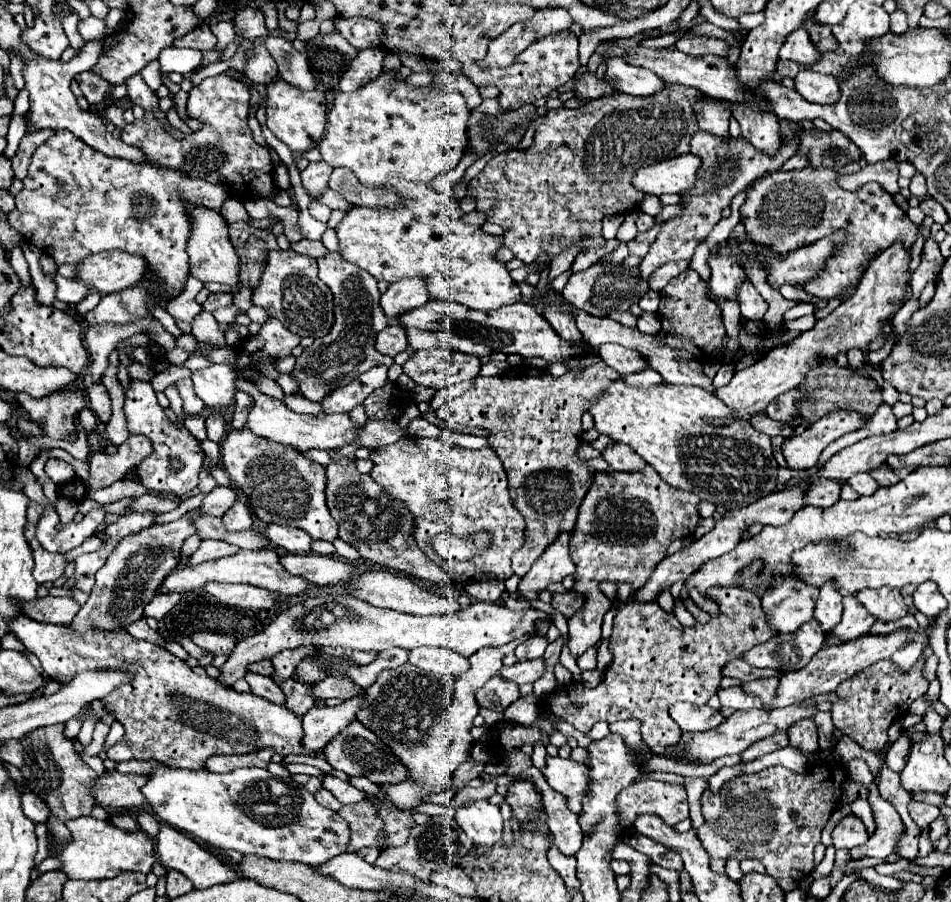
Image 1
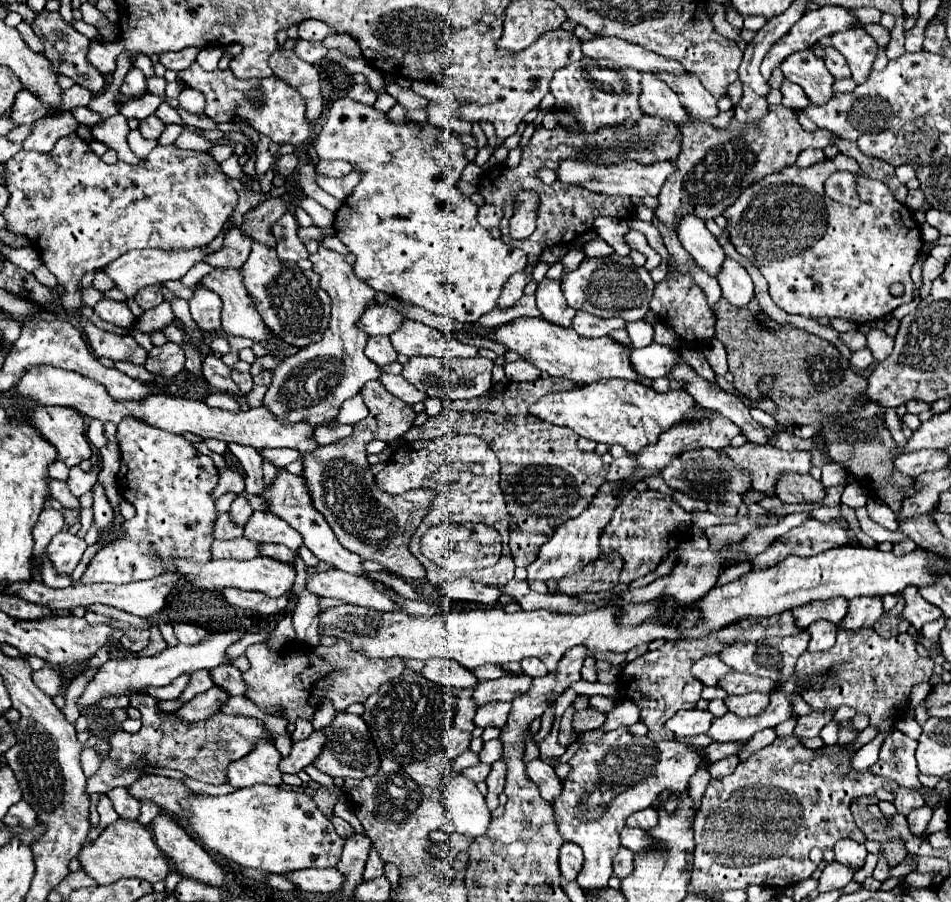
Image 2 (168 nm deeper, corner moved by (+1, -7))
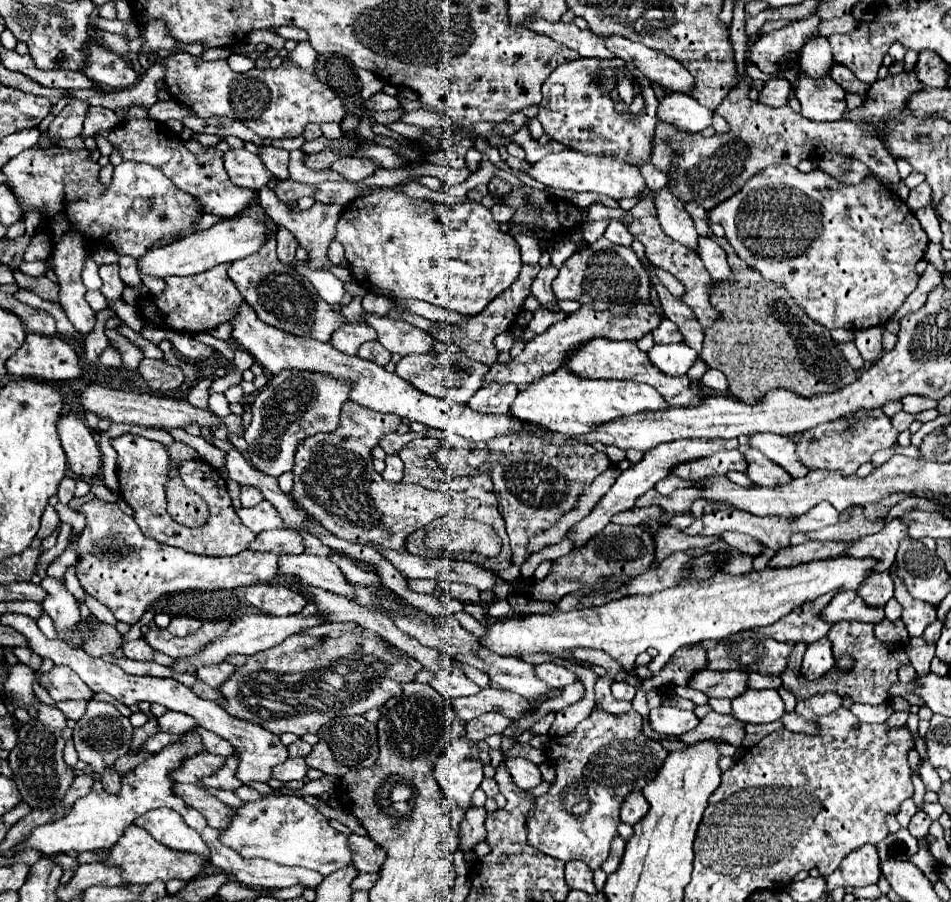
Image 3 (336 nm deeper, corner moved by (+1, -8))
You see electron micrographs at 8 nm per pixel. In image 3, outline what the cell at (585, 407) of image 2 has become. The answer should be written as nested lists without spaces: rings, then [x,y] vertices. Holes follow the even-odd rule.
[[[565,367],[527,385],[523,391],[519,391],[517,399],[511,405],[511,413],[517,419],[573,437],[587,435],[595,427],[619,417],[627,417],[643,411],[667,411],[667,409],[669,403],[659,395],[659,391],[655,391],[655,387],[647,383],[579,379],[577,375],[571,375],[571,371],[567,371]]]

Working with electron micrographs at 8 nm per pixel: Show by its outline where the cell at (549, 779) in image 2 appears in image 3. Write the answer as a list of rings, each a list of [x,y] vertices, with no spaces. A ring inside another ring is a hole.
[[[507,759],[507,767],[513,783],[521,789],[535,789],[543,781],[539,767],[529,759]]]

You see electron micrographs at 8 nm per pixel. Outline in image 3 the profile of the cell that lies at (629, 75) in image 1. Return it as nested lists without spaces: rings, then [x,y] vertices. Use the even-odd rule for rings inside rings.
[[[675,91],[675,93],[665,93],[659,99],[657,117],[659,121],[677,125],[683,131],[699,133],[711,125],[713,111],[707,111],[707,107],[699,105],[699,101],[695,101],[691,95]]]

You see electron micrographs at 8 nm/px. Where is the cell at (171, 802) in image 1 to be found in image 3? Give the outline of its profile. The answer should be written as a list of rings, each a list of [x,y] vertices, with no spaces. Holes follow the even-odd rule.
[[[267,795],[253,803],[243,803],[231,815],[231,823],[221,829],[221,843],[233,847],[245,859],[269,859],[279,865],[305,867],[329,875],[347,867],[351,851],[347,847],[347,835],[335,831],[323,813],[309,805],[303,797]]]

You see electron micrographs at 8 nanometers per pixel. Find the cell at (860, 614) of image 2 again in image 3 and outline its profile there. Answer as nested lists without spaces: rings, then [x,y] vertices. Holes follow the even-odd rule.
[[[885,571],[871,575],[871,583],[867,583],[867,587],[859,587],[859,597],[869,607],[885,607],[885,603],[893,597],[893,583],[889,573]]]

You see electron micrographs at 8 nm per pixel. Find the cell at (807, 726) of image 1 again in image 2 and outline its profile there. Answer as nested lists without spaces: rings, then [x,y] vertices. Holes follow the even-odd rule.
[[[811,710],[811,714],[799,716],[799,718],[797,718],[795,734],[801,736],[801,738],[819,736],[819,730],[821,730],[829,720],[833,720],[833,714],[835,714],[835,710]]]

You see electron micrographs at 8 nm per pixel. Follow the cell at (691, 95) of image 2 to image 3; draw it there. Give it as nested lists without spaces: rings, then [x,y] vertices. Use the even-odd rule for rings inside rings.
[[[619,35],[607,37],[607,47],[611,47],[615,57],[633,63],[651,83],[659,85],[661,89],[687,93],[695,89],[695,77],[679,61],[663,55],[661,51],[653,51]]]

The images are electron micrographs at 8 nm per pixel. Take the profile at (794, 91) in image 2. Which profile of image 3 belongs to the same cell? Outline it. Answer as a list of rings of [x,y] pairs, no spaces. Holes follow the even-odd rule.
[[[769,79],[761,91],[759,101],[771,107],[781,107],[789,105],[789,95],[791,95],[791,83],[787,79]]]

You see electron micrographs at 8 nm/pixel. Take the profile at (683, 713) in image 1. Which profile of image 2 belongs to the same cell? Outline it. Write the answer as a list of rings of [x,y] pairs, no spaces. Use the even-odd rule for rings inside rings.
[[[679,710],[671,720],[667,720],[667,730],[677,736],[697,736],[705,734],[713,722],[713,714],[709,710]]]

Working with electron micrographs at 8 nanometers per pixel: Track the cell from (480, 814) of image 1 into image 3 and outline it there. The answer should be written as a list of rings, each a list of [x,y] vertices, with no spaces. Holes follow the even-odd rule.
[[[467,737],[453,739],[439,763],[435,763],[433,775],[449,799],[461,809],[469,809],[471,795],[483,779],[483,763],[477,757],[477,743]]]

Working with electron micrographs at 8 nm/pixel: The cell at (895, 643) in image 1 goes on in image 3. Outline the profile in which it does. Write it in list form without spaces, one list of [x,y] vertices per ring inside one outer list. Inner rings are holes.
[[[711,711],[707,717],[701,719],[699,727],[687,731],[687,735],[681,735],[679,741],[685,743],[701,743],[701,741],[709,741],[709,739],[721,739],[733,747],[739,747],[745,739],[745,725],[743,721],[735,719],[733,715],[721,715]]]

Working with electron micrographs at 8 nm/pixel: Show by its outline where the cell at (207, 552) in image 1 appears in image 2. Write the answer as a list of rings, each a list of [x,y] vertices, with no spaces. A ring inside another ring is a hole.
[[[233,538],[233,540],[215,540],[211,550],[213,558],[235,558],[235,560],[251,560],[259,556],[257,542],[251,542],[249,538]]]

